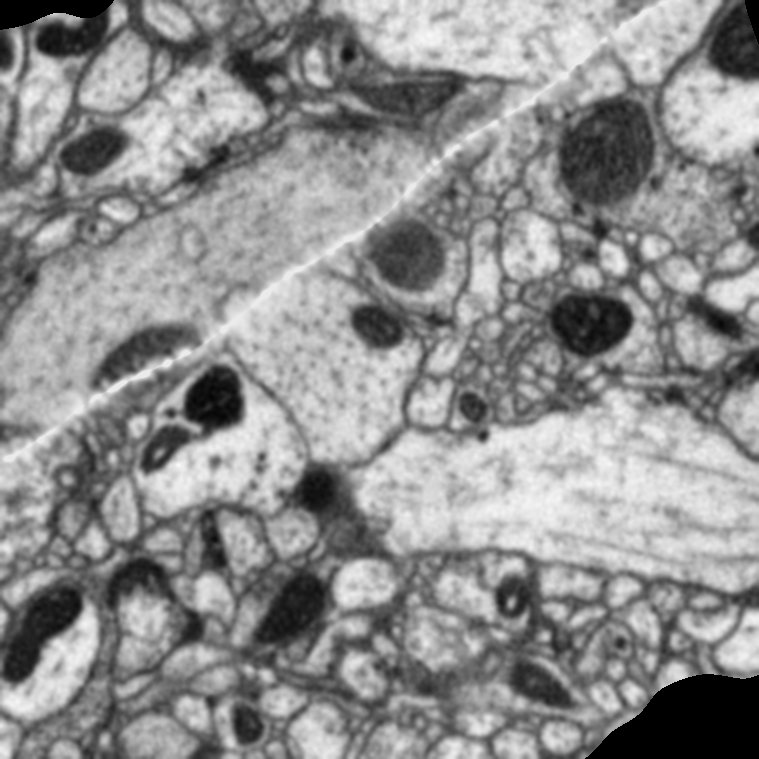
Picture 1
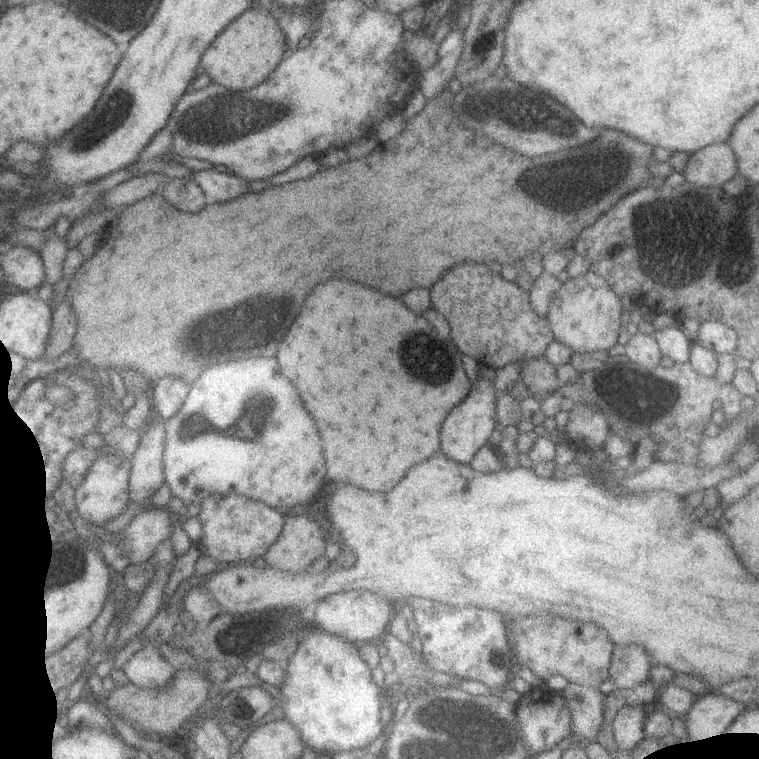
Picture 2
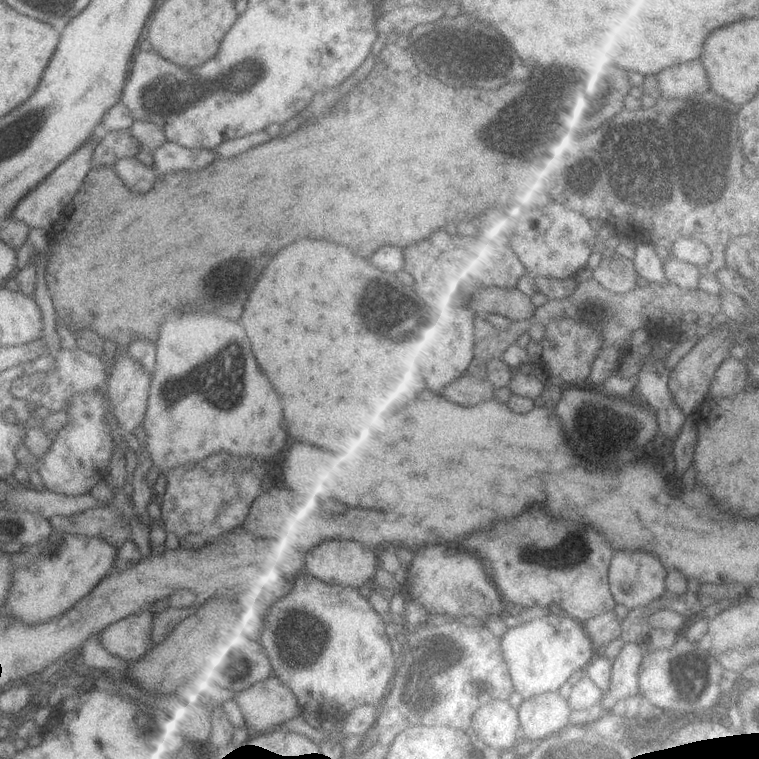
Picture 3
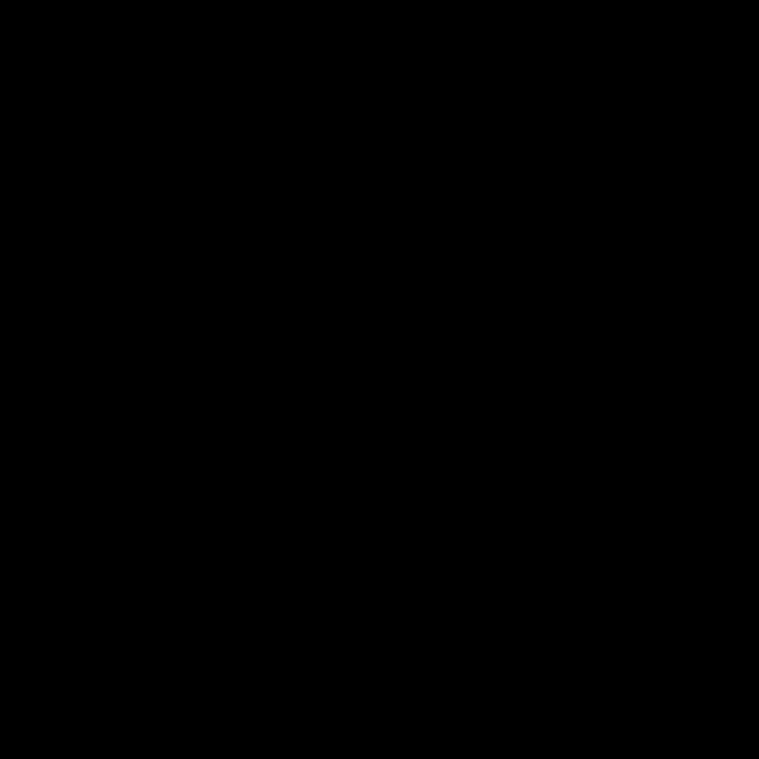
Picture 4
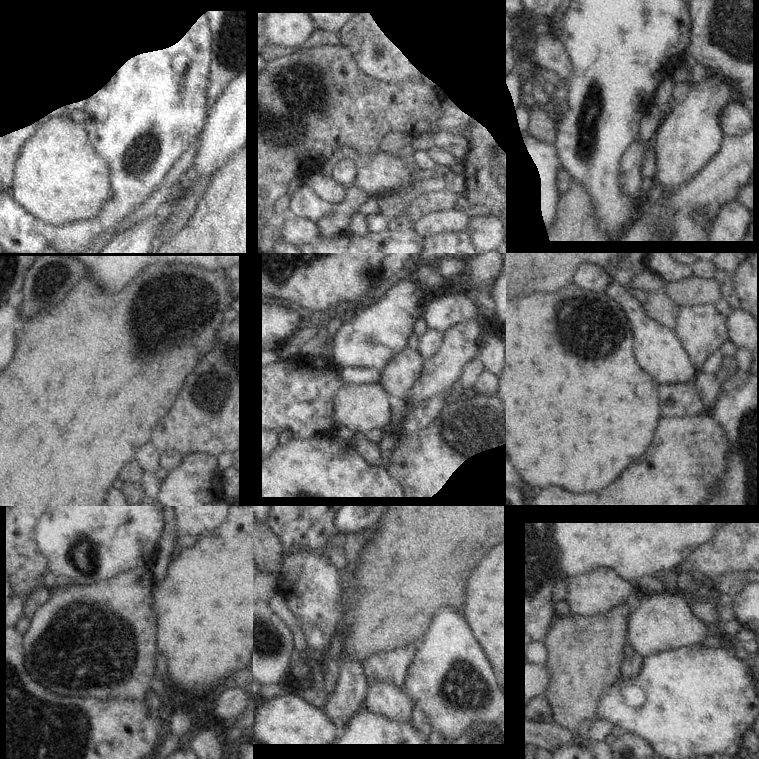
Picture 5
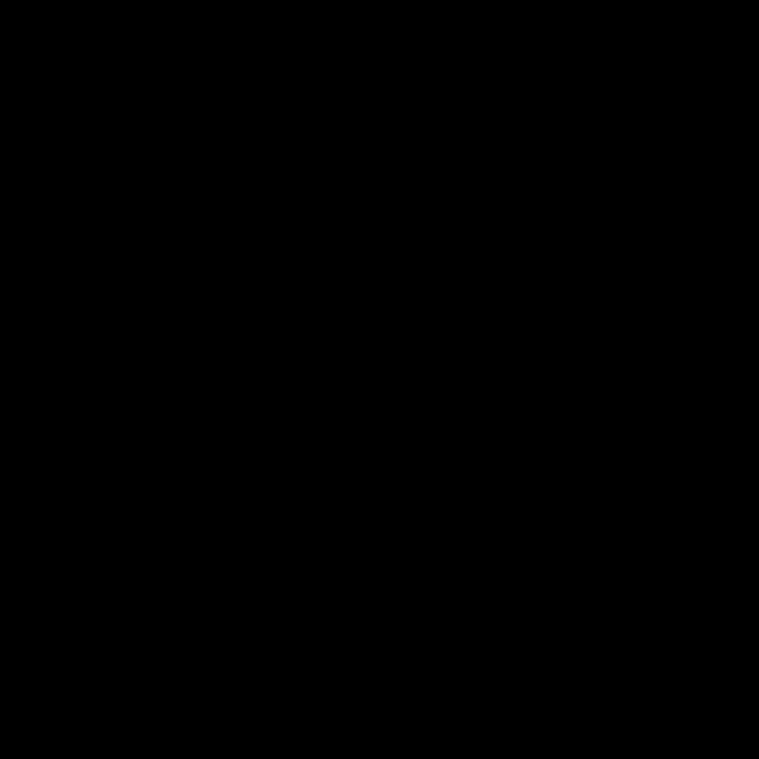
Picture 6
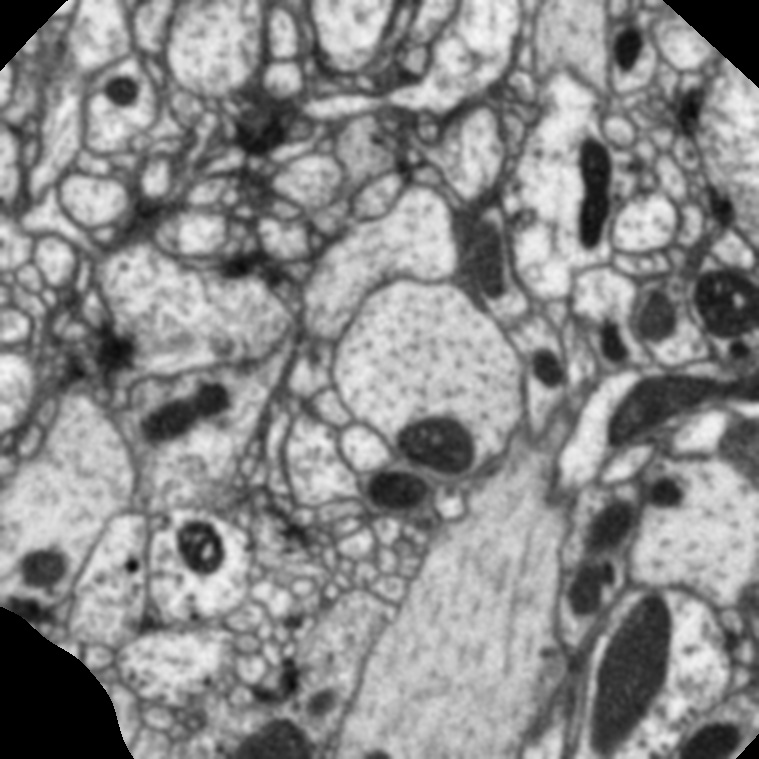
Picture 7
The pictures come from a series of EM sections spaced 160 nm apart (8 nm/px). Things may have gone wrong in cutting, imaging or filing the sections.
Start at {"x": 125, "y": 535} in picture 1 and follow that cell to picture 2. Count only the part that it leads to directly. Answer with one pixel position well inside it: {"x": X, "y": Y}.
{"x": 146, "y": 476}

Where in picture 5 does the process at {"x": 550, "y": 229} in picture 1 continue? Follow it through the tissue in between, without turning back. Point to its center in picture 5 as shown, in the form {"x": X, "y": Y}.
{"x": 195, "y": 483}

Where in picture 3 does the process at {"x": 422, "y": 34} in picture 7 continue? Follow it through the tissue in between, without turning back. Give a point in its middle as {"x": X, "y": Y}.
{"x": 130, "y": 639}

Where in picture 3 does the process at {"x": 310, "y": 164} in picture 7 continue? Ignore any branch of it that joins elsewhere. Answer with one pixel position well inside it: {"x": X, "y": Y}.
{"x": 348, "y": 563}

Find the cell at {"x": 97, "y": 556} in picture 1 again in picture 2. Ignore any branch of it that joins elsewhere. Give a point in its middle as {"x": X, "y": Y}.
{"x": 104, "y": 494}

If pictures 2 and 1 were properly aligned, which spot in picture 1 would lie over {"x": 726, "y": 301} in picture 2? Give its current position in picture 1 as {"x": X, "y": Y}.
{"x": 657, "y": 207}

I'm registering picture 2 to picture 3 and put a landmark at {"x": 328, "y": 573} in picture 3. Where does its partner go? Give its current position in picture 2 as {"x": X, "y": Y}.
{"x": 331, "y": 624}

